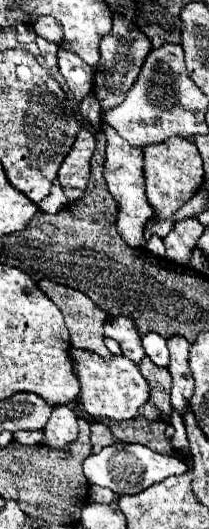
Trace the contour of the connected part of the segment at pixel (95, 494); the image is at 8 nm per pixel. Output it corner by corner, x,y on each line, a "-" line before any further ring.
91,486
89,488
89,498
95,500
95,502
109,502
109,504
117,504
117,496
107,490
107,488
97,488
97,486

